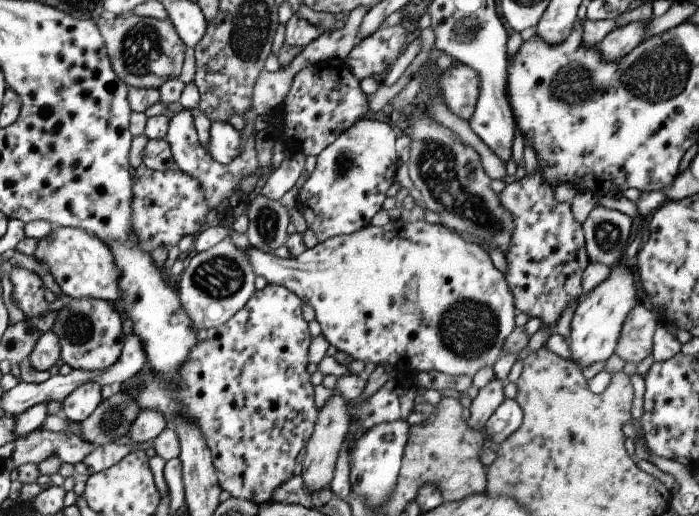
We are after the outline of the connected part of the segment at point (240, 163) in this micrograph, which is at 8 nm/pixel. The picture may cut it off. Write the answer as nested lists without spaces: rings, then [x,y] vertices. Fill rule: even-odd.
[[[181,109],[168,120],[168,129],[163,139],[169,145],[170,155],[175,167],[181,170],[182,173],[189,174],[189,176],[198,180],[209,209],[221,204],[225,198],[234,202],[237,198],[238,182],[243,175],[259,176],[258,168],[261,168],[261,166],[255,158],[254,122],[245,121],[239,132],[240,153],[229,164],[222,165],[213,160],[208,153],[208,149],[202,147],[199,143],[190,110]]]

